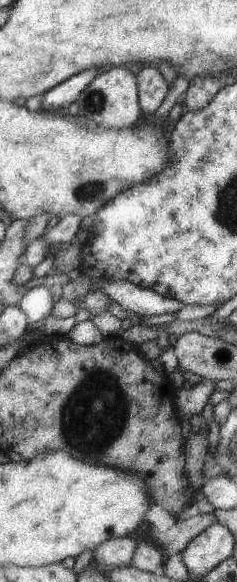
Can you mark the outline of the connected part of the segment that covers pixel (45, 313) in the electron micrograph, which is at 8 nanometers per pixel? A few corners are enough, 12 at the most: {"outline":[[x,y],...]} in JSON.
{"outline":[[48,278],[21,297],[30,324],[50,316],[56,304]]}

